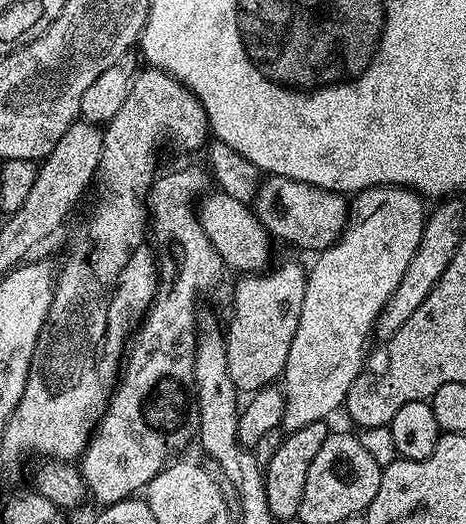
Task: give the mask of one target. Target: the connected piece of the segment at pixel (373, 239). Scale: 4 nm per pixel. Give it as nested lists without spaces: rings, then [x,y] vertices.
[[[373,185],[360,190],[359,193],[353,194],[352,200],[349,202],[346,226],[342,234],[336,239],[336,243],[332,243],[326,249],[321,250],[315,256],[318,258],[315,259],[314,266],[309,266],[306,274],[304,307],[300,307],[300,323],[296,323],[296,335],[292,335],[292,347],[288,347],[288,359],[281,376],[281,380],[286,381],[286,385],[284,384],[286,406],[284,407],[281,423],[281,428],[286,433],[294,433],[300,427],[308,427],[308,423],[326,421],[337,409],[339,412],[345,406],[348,387],[352,387],[352,383],[358,378],[358,374],[363,372],[362,360],[366,357],[366,344],[372,341],[374,324],[378,322],[382,308],[388,303],[392,291],[396,291],[396,287],[400,287],[400,279],[404,279],[404,271],[408,271],[408,263],[412,263],[412,255],[416,255],[416,251],[420,247],[420,239],[428,216],[427,206],[424,207],[422,204],[424,204],[423,198],[415,193],[413,189],[406,189],[403,185]]]

